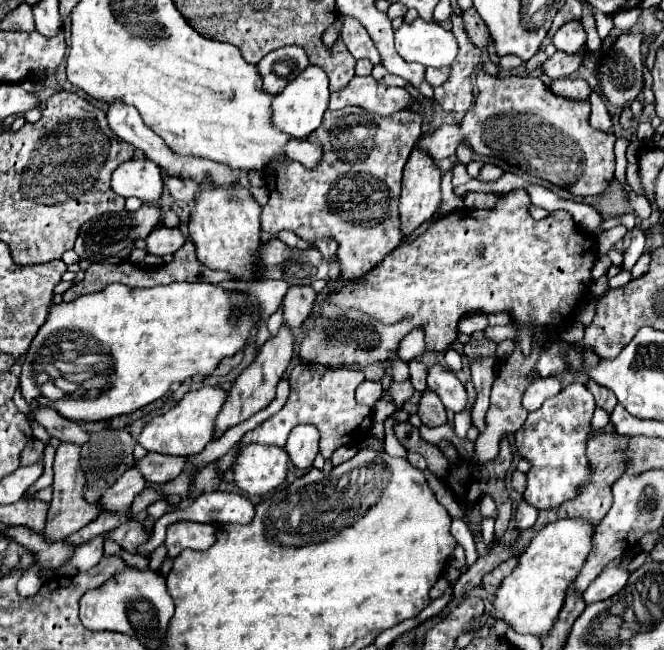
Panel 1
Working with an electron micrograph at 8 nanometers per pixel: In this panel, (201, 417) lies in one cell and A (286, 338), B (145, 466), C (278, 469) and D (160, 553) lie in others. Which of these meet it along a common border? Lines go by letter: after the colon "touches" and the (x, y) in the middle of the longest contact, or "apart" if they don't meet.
A: touches (218, 414)
B: touches (168, 454)
C: apart
D: apart

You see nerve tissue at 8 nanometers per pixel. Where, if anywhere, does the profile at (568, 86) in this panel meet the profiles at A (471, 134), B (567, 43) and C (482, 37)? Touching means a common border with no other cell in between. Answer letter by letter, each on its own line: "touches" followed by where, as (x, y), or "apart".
A: touches (565, 96)
B: apart
C: apart

